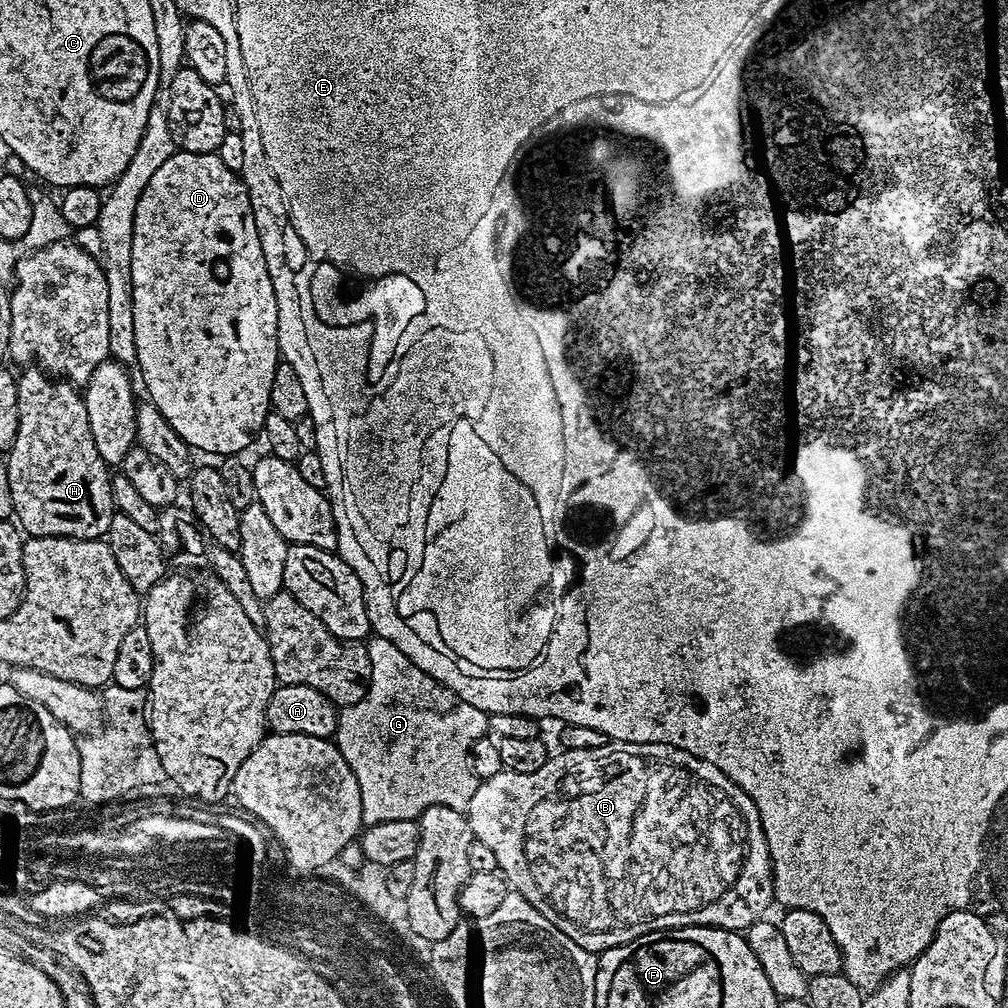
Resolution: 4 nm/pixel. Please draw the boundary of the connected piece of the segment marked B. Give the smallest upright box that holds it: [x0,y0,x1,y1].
[466,742,774,954]

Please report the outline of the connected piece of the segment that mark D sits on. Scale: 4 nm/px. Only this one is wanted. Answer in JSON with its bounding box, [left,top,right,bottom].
[132,150,282,458]

